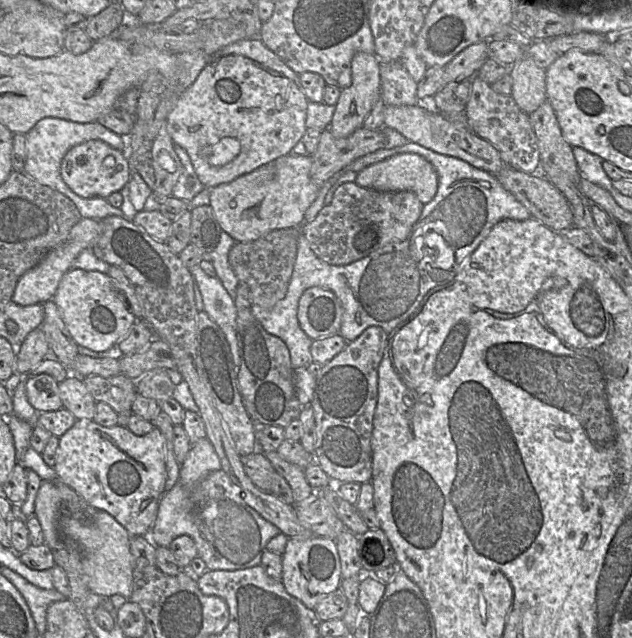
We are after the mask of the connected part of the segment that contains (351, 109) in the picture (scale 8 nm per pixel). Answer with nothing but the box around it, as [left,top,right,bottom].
[329,53,381,138]

